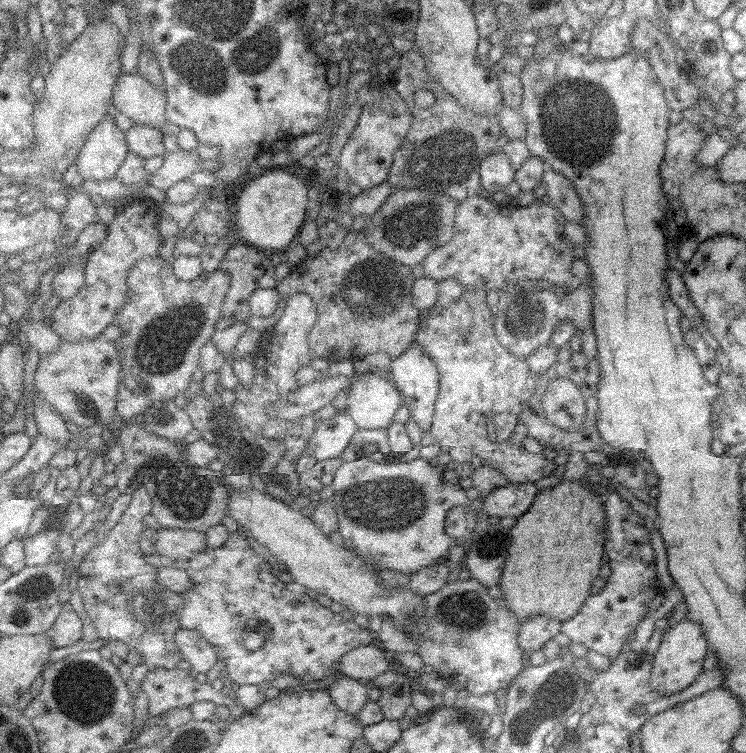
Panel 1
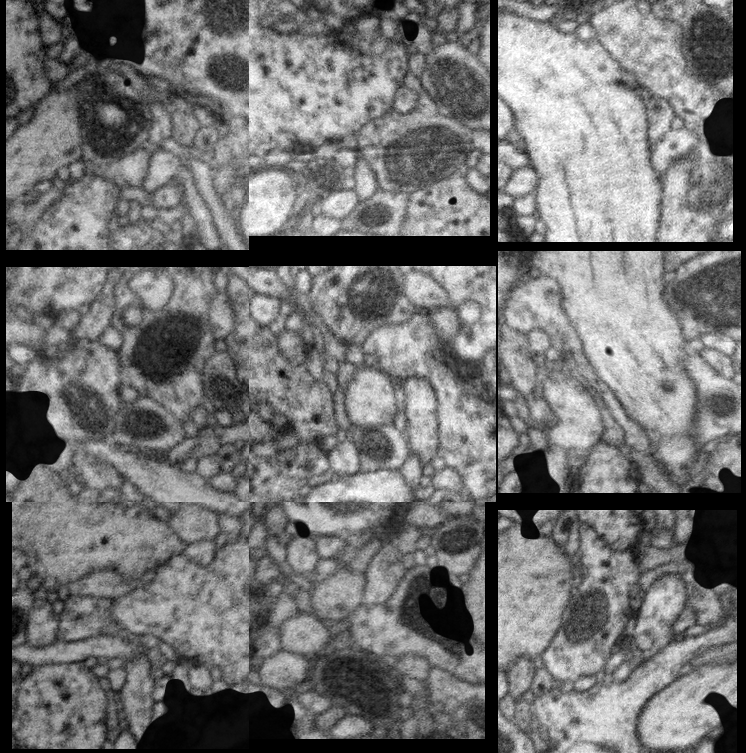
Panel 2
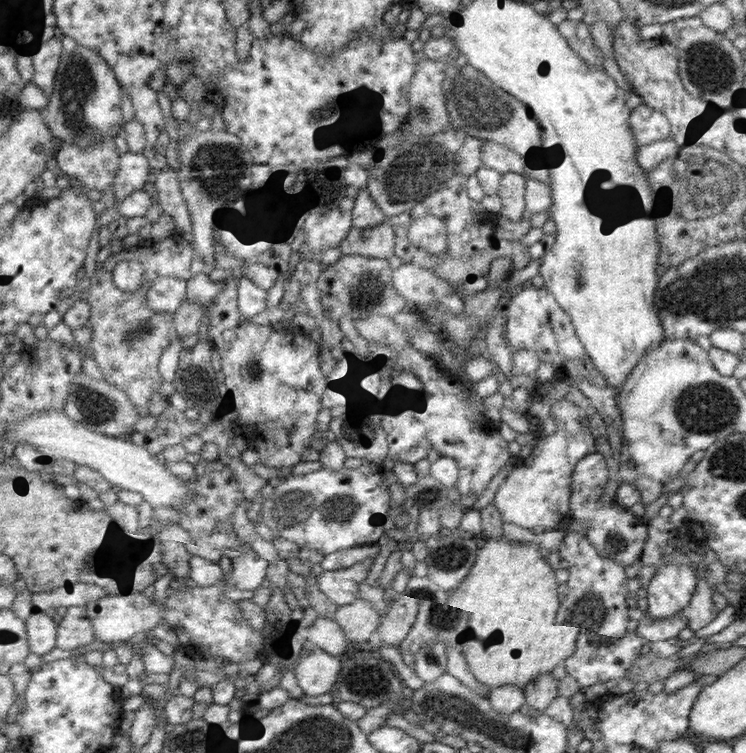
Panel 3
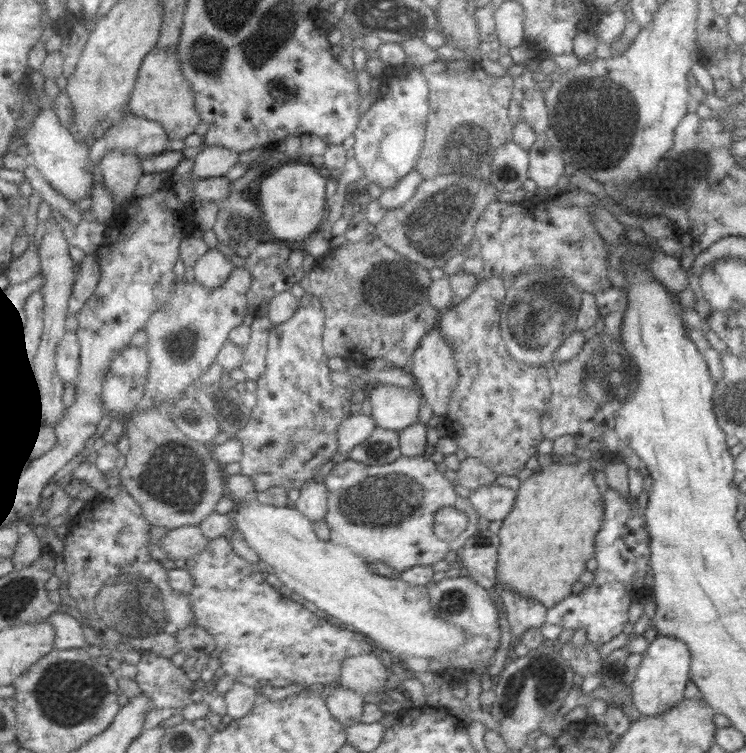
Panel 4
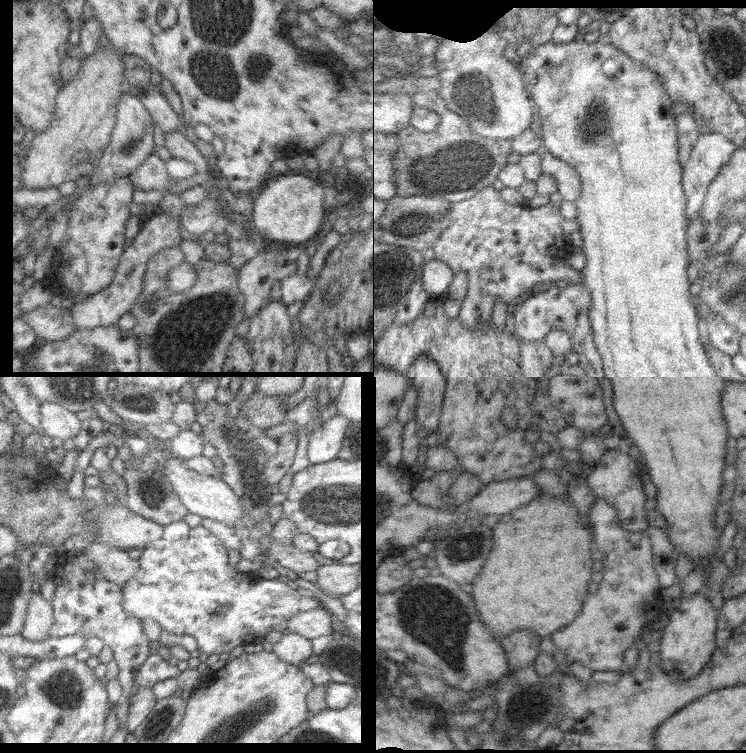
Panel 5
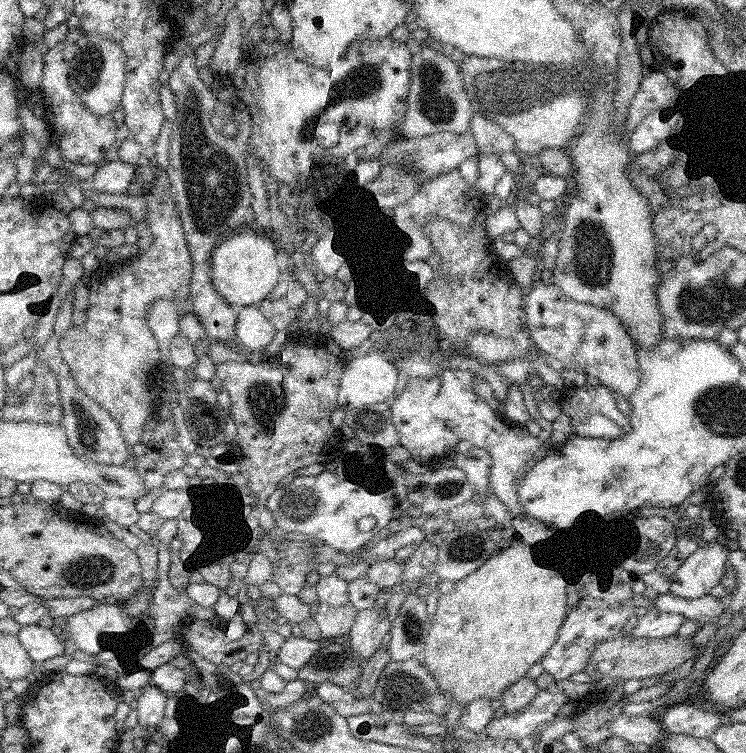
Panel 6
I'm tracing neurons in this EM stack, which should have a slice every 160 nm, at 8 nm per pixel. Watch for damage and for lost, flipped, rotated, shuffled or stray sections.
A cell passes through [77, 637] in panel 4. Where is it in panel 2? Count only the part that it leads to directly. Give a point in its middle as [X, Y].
[44, 626]

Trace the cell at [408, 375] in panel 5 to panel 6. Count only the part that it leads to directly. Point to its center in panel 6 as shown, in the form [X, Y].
[428, 439]

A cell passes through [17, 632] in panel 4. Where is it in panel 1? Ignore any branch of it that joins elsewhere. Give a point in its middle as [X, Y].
[6, 676]

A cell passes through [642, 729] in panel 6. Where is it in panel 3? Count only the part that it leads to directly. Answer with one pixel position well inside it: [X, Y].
[683, 751]

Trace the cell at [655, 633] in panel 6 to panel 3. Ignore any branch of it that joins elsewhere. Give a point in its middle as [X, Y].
[654, 631]

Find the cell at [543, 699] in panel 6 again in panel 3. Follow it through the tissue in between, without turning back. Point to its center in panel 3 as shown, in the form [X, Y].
[453, 707]

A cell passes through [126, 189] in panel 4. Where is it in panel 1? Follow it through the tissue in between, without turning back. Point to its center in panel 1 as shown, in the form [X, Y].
[107, 149]

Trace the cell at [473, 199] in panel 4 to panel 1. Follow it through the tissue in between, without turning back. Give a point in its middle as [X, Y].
[411, 223]

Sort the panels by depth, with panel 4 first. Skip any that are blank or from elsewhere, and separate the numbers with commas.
4, 1, 5, 2, 3, 6

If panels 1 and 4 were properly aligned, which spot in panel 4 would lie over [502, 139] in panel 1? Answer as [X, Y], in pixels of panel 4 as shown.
[516, 138]

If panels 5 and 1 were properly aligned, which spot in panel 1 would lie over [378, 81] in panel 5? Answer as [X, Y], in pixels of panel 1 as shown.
[373, 60]

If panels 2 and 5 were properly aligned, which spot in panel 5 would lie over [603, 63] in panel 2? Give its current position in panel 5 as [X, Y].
[622, 71]

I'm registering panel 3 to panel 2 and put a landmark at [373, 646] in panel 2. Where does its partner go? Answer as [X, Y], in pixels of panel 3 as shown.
[401, 660]

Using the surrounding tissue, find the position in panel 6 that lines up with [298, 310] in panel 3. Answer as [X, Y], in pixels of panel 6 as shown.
[313, 324]

